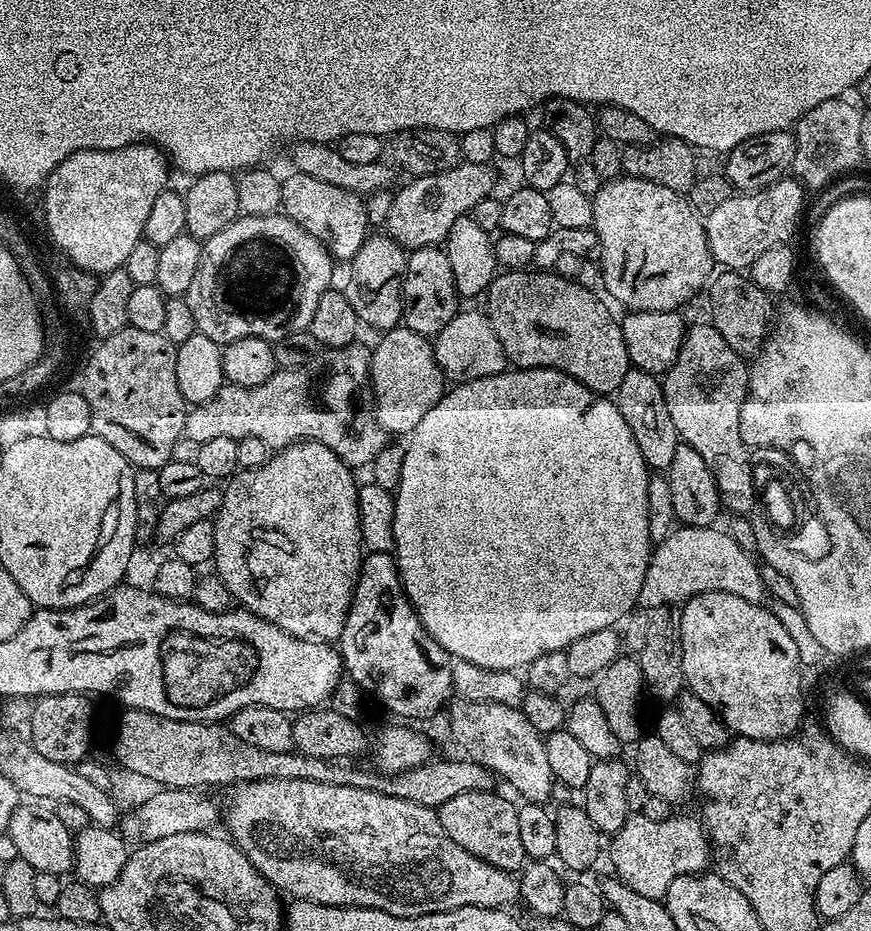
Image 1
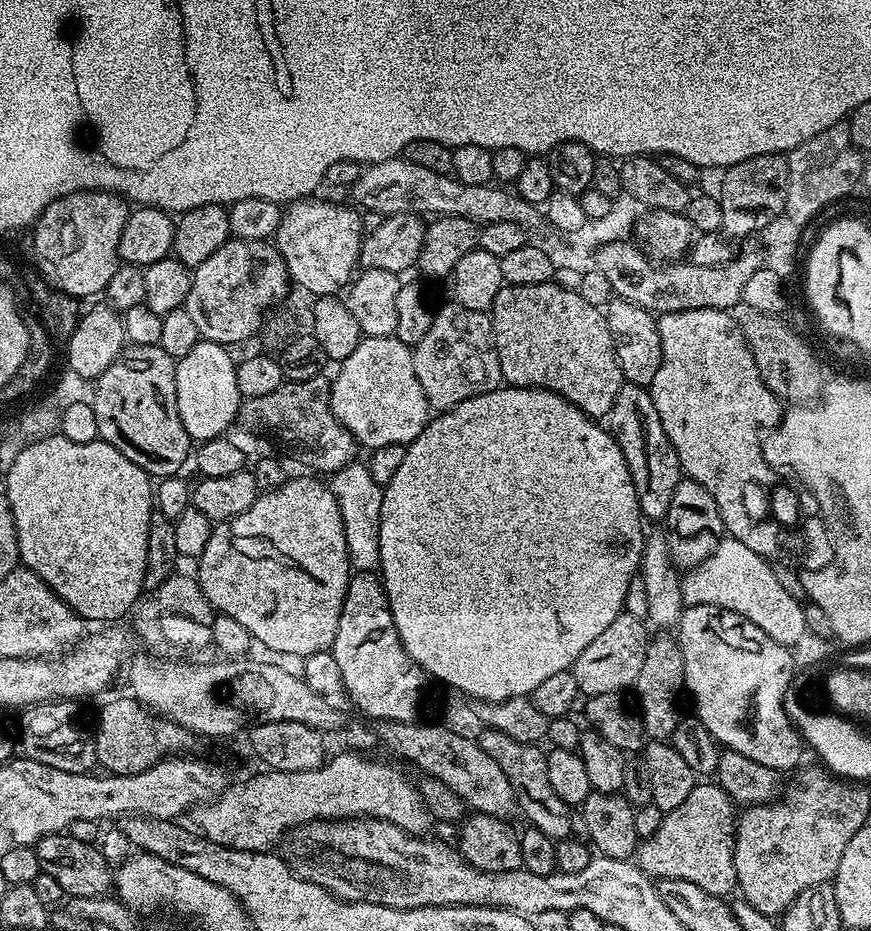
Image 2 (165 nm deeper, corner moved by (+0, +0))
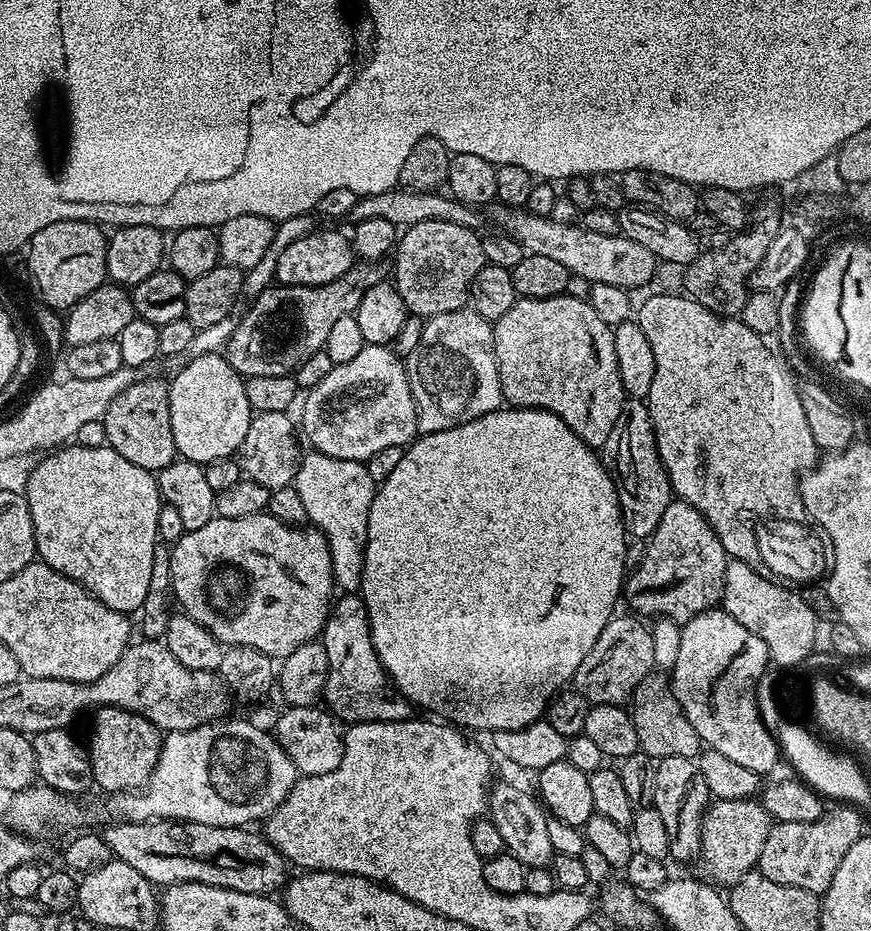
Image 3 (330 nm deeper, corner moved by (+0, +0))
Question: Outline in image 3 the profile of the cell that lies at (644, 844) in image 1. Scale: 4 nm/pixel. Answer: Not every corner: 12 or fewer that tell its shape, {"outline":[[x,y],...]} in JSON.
{"outline":[[713,799],[698,860],[717,885],[759,865],[774,819],[759,799]]}

